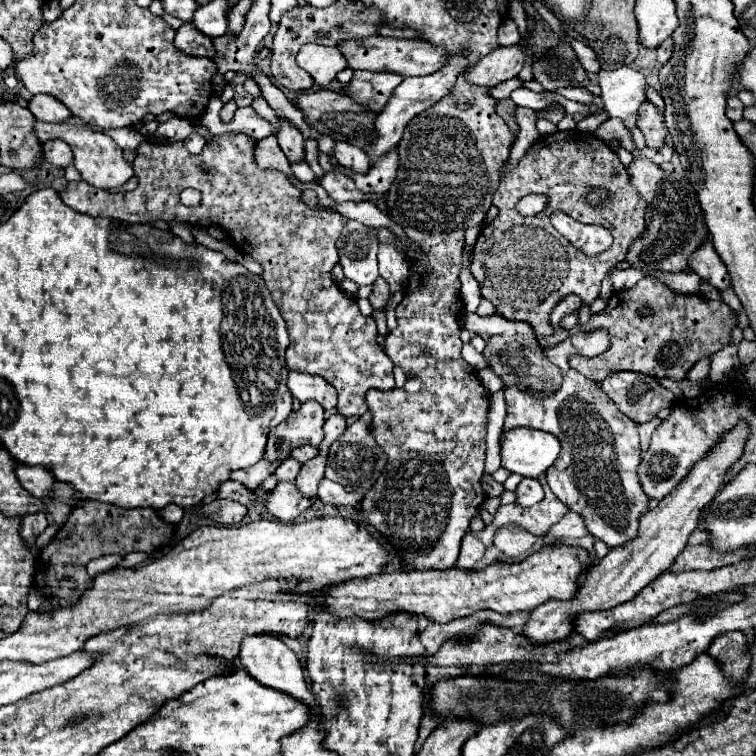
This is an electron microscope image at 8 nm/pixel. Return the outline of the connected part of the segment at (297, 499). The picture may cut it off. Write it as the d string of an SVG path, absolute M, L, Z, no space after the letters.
M294 480L280 482L276 486L276 490L266 500L268 512L272 512L282 522L290 522L290 520L298 518L312 504L314 504L314 500L312 498L304 498Z

